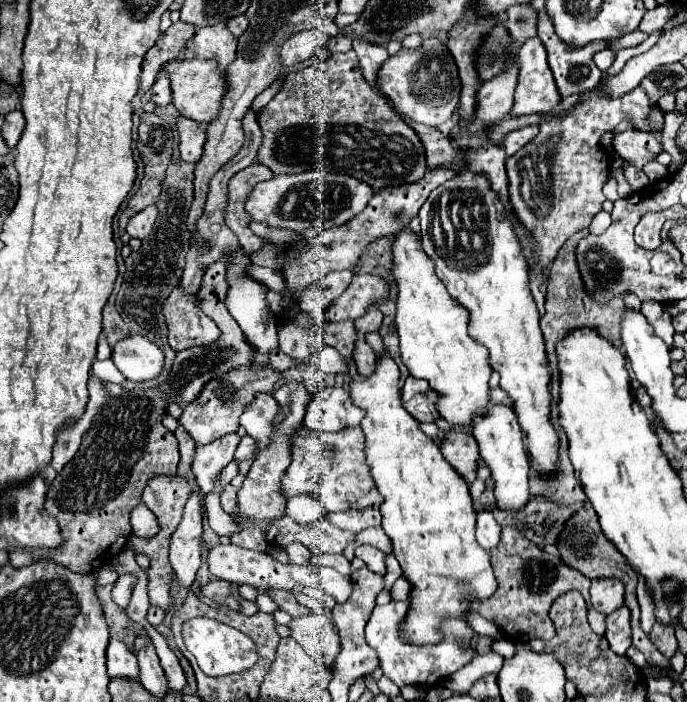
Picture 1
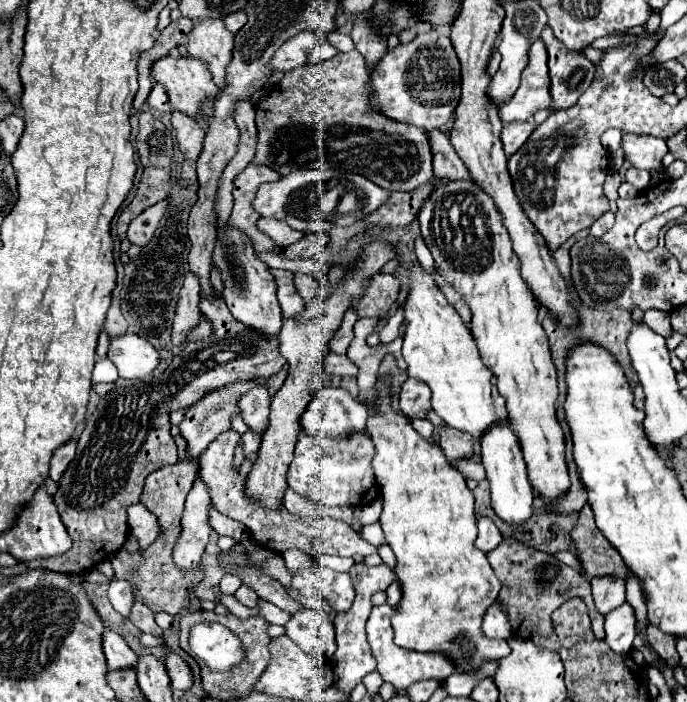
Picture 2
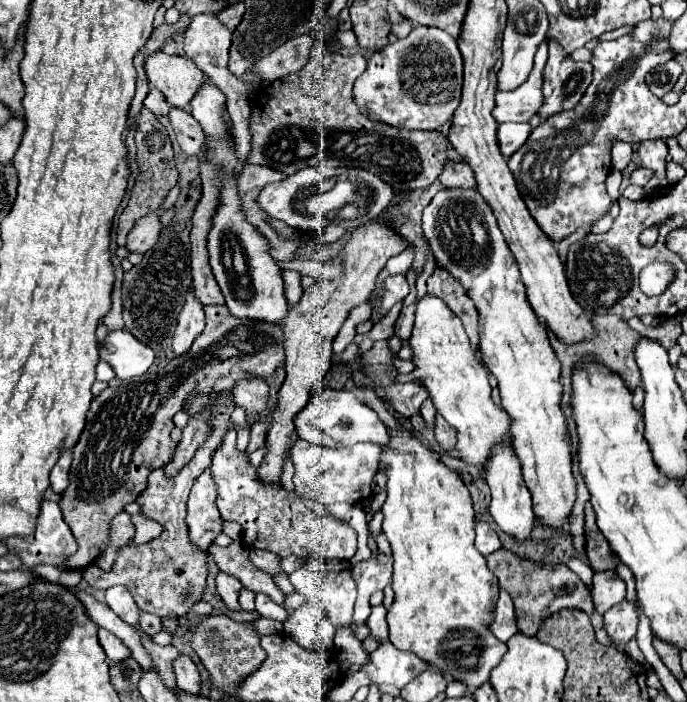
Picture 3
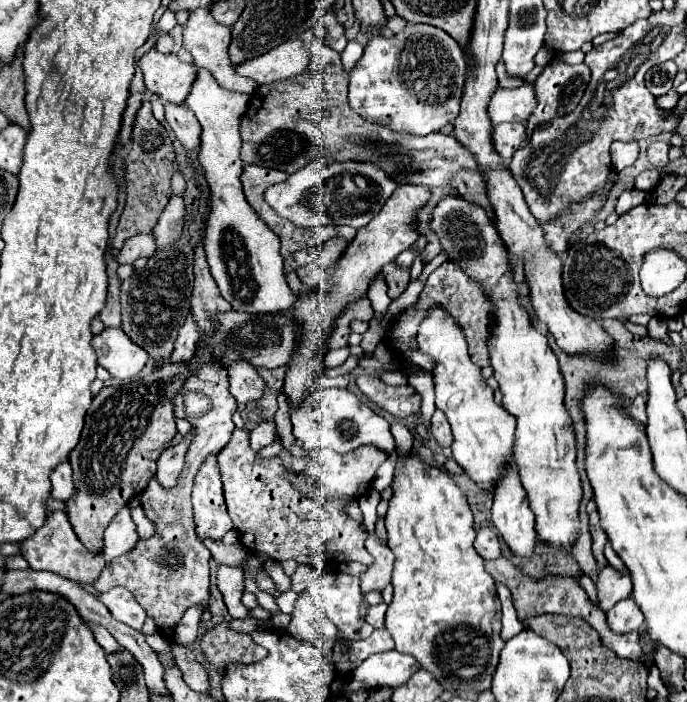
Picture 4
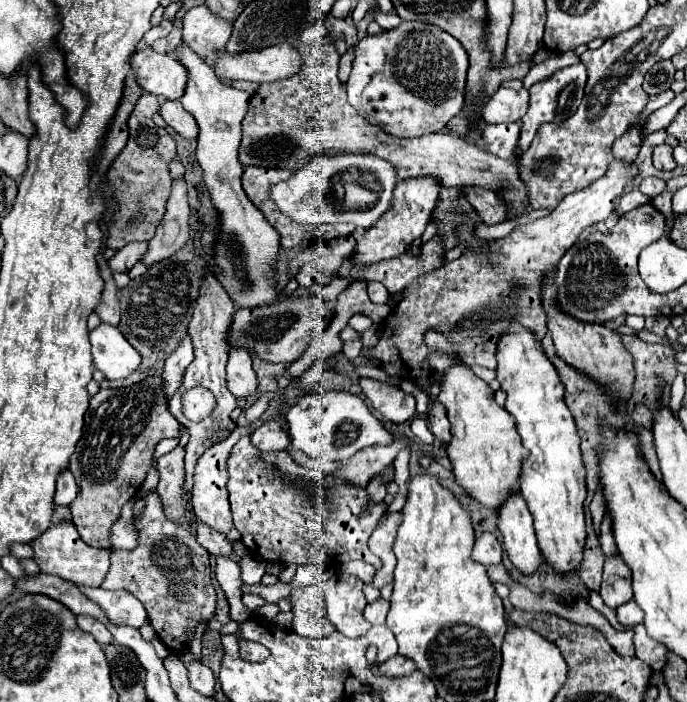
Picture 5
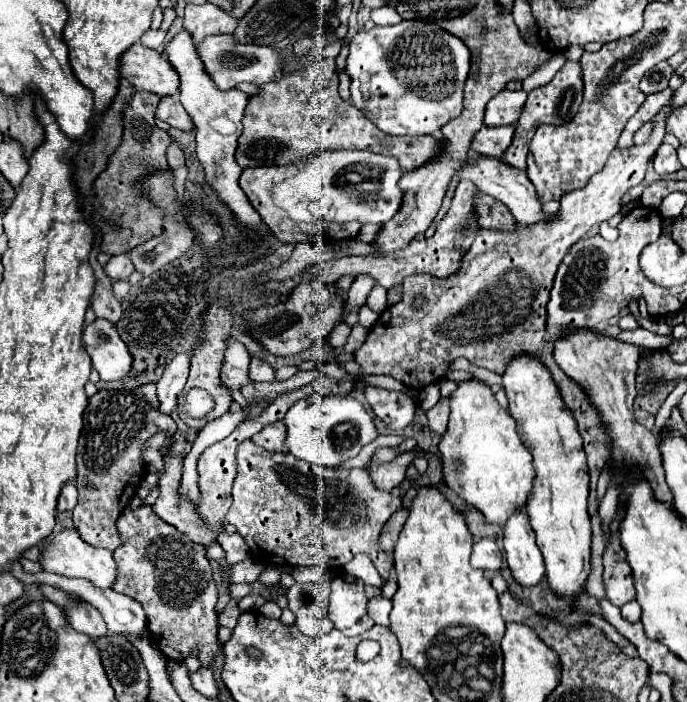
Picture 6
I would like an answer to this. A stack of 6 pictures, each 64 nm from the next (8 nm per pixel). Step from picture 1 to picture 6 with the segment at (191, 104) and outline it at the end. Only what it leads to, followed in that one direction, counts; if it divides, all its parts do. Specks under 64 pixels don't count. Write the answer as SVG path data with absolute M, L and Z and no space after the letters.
M134 44L122 56L122 78L128 78L136 90L148 90L158 96L174 96L180 90L180 76L168 64L168 58L152 48Z

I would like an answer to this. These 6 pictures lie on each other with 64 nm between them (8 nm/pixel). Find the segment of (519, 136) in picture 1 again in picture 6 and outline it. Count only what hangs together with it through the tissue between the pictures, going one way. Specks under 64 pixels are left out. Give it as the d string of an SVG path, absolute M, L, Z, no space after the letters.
M482 126L472 140L470 152L500 158L508 150L508 144L512 144L512 136L514 126Z

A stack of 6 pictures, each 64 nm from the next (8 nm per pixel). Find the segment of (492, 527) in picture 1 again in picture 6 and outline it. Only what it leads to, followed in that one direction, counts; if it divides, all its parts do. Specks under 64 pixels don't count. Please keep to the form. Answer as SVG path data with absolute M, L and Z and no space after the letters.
M490 536L480 538L480 540L474 544L470 564L472 564L474 568L486 570L486 572L498 572L498 570L500 570L500 564L502 564L502 552L500 552L496 540L490 538Z

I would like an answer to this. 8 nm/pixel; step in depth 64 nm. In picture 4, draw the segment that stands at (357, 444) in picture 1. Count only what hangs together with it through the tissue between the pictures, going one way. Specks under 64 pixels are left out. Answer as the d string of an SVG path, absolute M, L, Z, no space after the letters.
M360 446L354 452L348 452L344 456L336 454L332 450L316 450L316 452L304 450L304 454L308 456L308 462L300 474L306 476L308 480L312 480L314 484L320 484L320 488L328 496L328 500L344 500L344 498L358 500L360 496L364 496L372 486L378 466L388 458L388 454L376 446Z

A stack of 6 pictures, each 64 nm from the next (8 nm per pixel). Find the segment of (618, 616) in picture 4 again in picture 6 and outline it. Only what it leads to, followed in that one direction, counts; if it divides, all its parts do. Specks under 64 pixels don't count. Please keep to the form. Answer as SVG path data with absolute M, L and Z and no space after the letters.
M636 600L624 604L620 610L622 610L622 618L628 620L628 622L638 622L638 620L640 620L640 612L642 612L642 608L640 608L640 604L638 604Z

